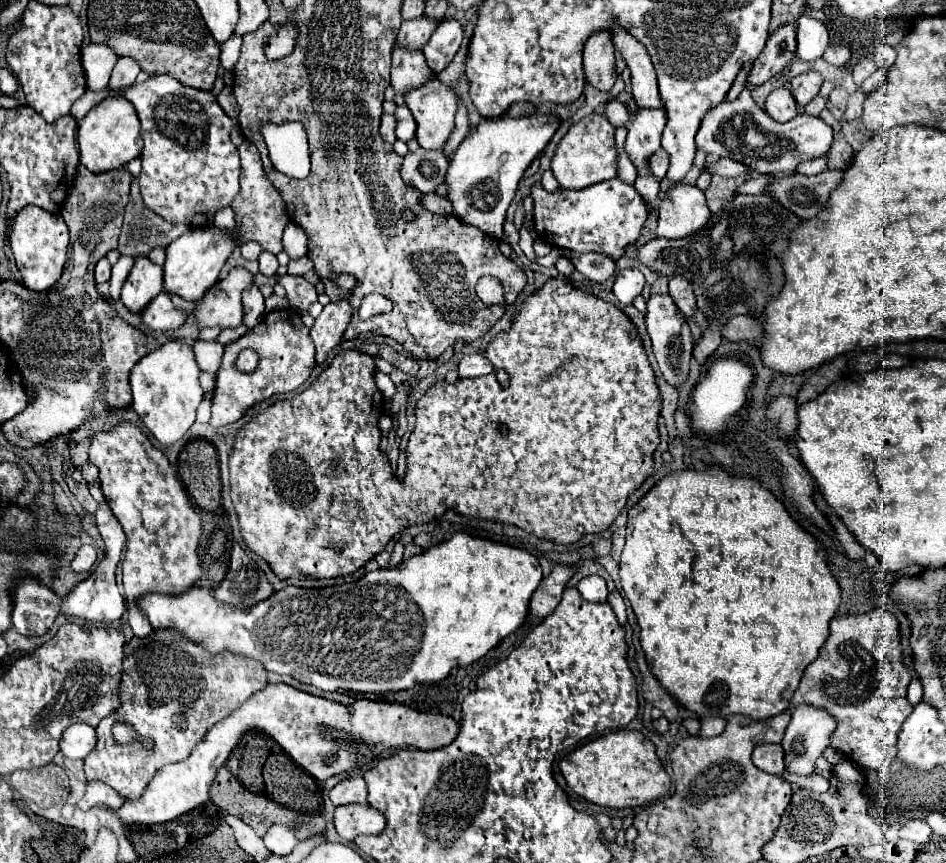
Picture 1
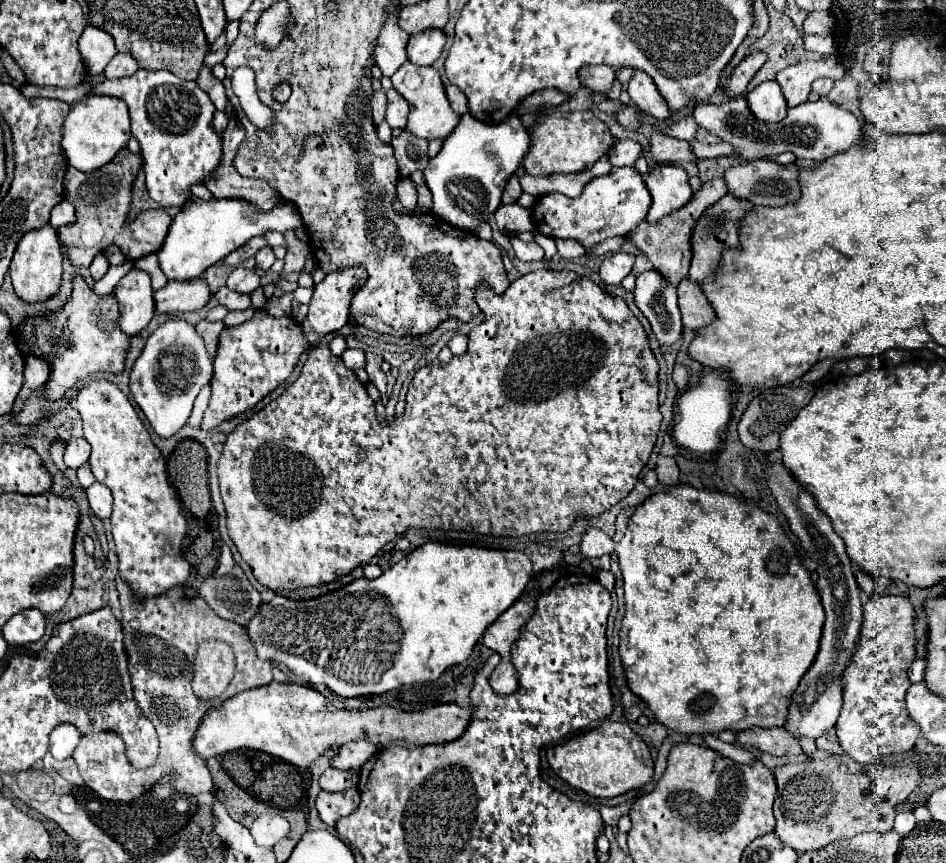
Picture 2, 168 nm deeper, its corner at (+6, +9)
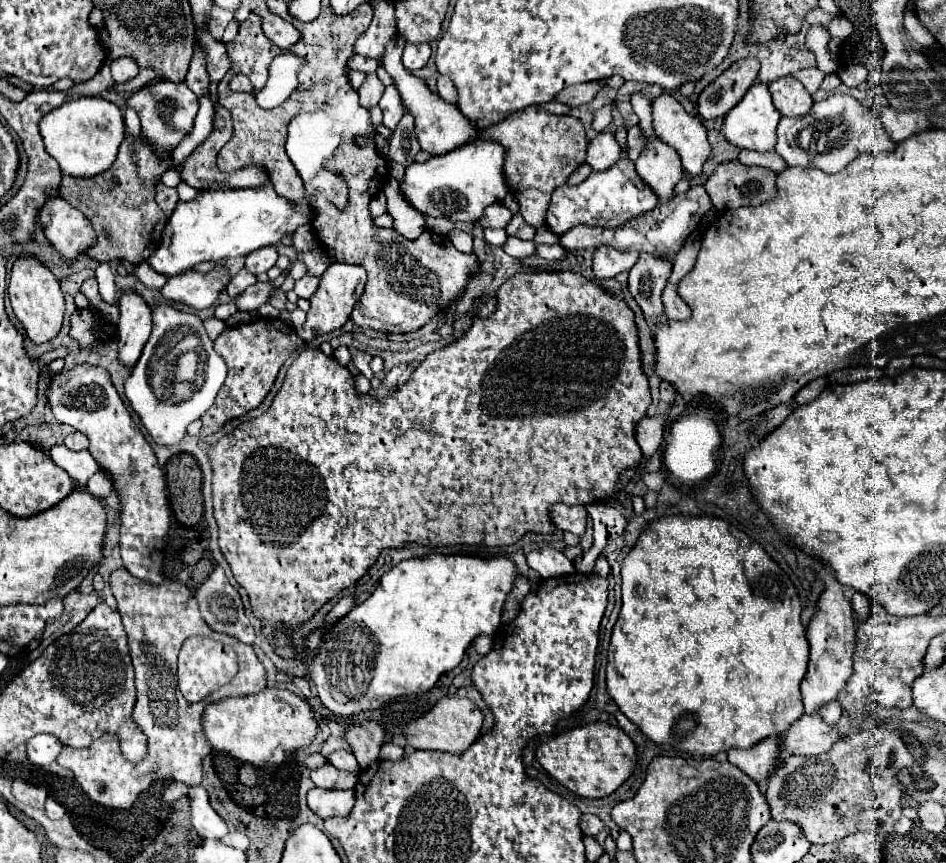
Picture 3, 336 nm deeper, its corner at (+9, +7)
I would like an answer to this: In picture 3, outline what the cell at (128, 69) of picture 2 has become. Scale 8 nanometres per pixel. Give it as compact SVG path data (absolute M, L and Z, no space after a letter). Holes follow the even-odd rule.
M120 57L120 59L112 61L110 73L112 73L112 79L116 83L124 83L124 81L128 81L128 79L138 75L138 65L130 57Z

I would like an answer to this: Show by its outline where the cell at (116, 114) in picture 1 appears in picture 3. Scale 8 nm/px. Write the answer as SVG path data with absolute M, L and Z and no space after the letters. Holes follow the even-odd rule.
M78 97L50 111L40 121L40 135L46 151L58 161L62 173L72 177L94 177L110 169L118 147L126 137L120 109L102 97Z

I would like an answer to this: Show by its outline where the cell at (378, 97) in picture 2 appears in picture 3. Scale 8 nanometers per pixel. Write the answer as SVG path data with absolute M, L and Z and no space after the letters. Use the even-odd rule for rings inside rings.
M370 73L370 75L366 77L366 81L362 83L362 87L358 89L362 107L366 107L366 109L374 107L374 105L380 101L382 91L384 91L384 85L382 85L382 83L380 83L380 79L376 77L376 73Z

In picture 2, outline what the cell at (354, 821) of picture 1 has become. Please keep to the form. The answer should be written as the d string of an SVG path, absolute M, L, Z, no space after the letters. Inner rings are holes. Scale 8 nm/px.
M349 787L339 793L321 791L315 799L315 807L317 807L321 819L329 827L333 827L339 817L351 815L357 809L357 805L359 805L359 791L355 787Z

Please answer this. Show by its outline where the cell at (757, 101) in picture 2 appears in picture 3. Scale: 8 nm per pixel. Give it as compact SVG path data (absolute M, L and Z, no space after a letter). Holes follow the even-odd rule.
M756 83L746 91L742 101L724 117L722 133L736 147L746 147L746 149L752 149L752 151L766 153L766 151L774 151L778 121L780 121L780 111L772 103L772 95L768 91L768 85Z

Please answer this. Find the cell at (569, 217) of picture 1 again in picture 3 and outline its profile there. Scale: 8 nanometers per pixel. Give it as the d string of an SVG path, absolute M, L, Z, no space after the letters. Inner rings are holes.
M620 159L616 165L602 173L592 173L580 185L562 185L552 193L550 207L546 213L546 227L558 237L576 225L592 225L592 227L620 227L628 219L634 219L658 205L658 197L654 197L652 189L638 177L634 171L634 163L630 159Z

